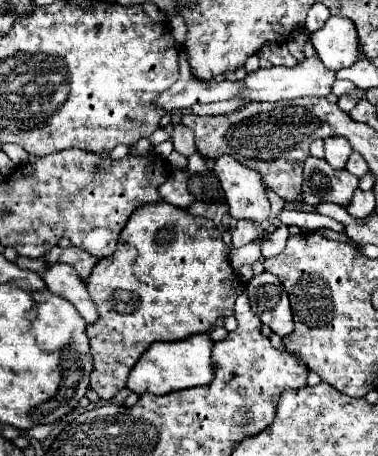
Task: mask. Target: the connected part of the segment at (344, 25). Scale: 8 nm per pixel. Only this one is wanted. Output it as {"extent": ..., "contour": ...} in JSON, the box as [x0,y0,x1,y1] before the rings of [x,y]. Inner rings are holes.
{"extent":[310,17,360,71],"contour":[[[330,17],[310,39],[320,61],[332,71],[352,67],[360,57],[356,27],[348,17]]]}

